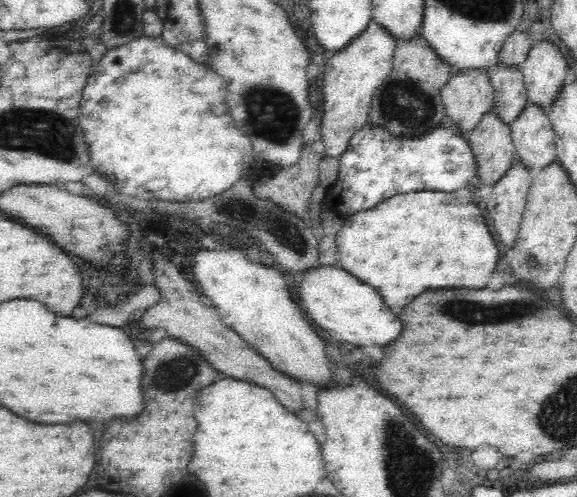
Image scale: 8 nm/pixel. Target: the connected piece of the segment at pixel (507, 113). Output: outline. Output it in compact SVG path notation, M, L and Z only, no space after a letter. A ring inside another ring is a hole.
M498 64L487 70L489 82L495 93L492 110L506 125L512 125L528 105L523 73L518 67Z

